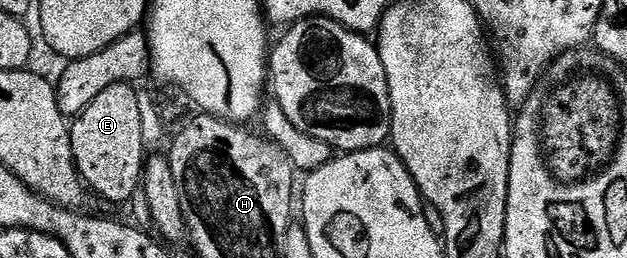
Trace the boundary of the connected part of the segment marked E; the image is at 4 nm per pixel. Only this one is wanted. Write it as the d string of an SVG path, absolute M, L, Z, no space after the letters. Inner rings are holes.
M129 83L108 86L79 114L70 124L70 145L74 155L74 165L78 167L83 181L94 188L106 200L115 200L122 204L134 191L139 191L143 183L144 145L141 136L141 114L138 105L139 93L133 92Z

